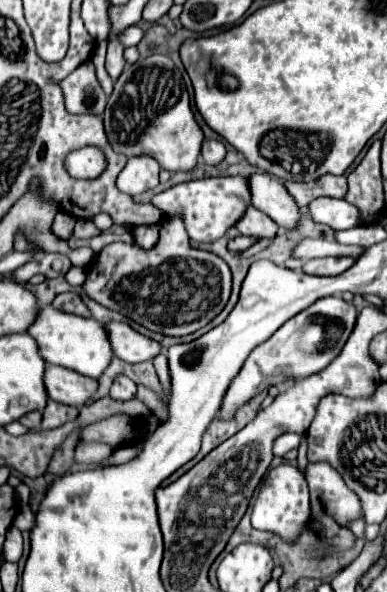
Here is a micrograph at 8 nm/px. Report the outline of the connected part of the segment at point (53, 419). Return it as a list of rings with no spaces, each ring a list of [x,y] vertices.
[[[48,401],[44,413],[42,413],[42,429],[56,429],[62,427],[64,423],[72,421],[78,417],[78,409],[70,405],[60,405],[56,401]]]

